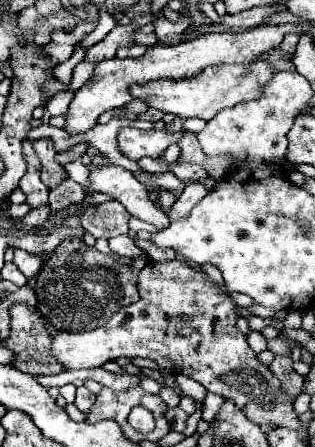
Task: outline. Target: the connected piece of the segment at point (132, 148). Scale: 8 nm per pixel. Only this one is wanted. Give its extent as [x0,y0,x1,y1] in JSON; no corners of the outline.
[119,127,185,161]

